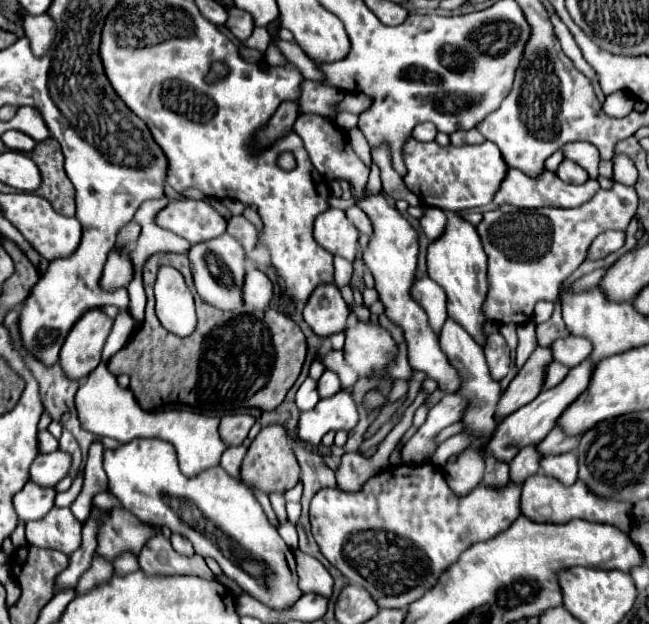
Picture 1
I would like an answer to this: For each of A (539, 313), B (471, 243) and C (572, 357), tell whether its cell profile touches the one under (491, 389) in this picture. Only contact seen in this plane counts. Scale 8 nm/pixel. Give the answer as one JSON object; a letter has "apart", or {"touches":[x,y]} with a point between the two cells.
{"A":"apart","B":{"touches":[466,331]},"C":"apart"}

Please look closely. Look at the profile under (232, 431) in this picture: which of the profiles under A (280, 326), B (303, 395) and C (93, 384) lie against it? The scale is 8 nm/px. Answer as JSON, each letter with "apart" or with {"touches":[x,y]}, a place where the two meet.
{"A":{"touches":[237,410]},"B":"apart","C":{"touches":[219,433]}}

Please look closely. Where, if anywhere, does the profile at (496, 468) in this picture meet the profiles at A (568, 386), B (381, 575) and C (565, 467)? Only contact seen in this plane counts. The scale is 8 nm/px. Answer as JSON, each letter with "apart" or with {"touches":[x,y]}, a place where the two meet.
{"A":{"touches":[498,459]},"B":{"touches":[495,486]},"C":"apart"}

